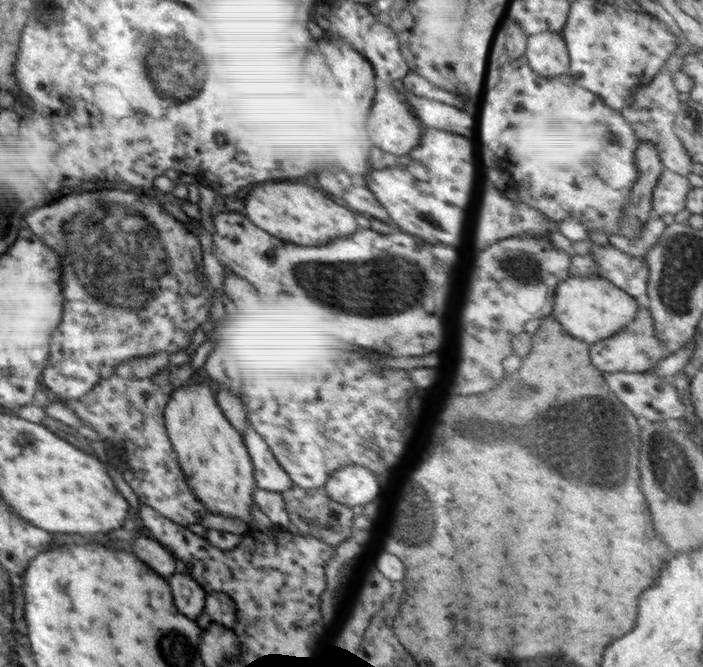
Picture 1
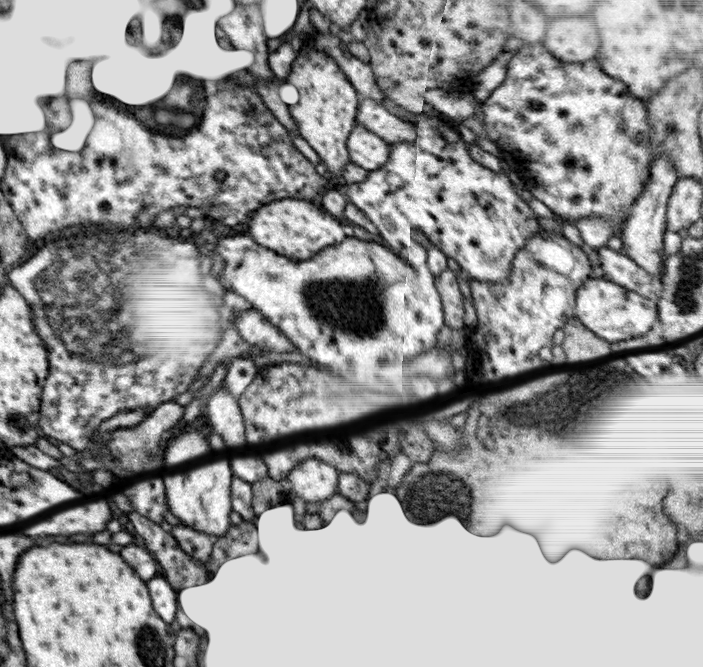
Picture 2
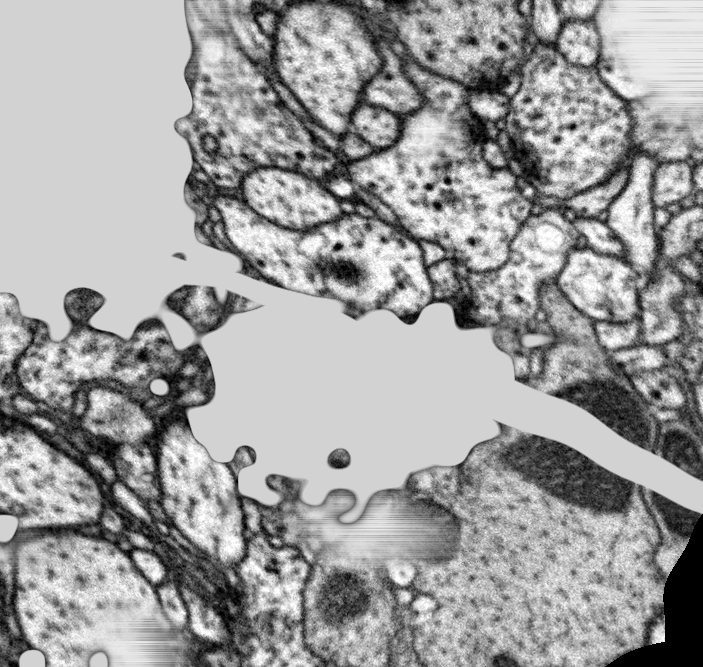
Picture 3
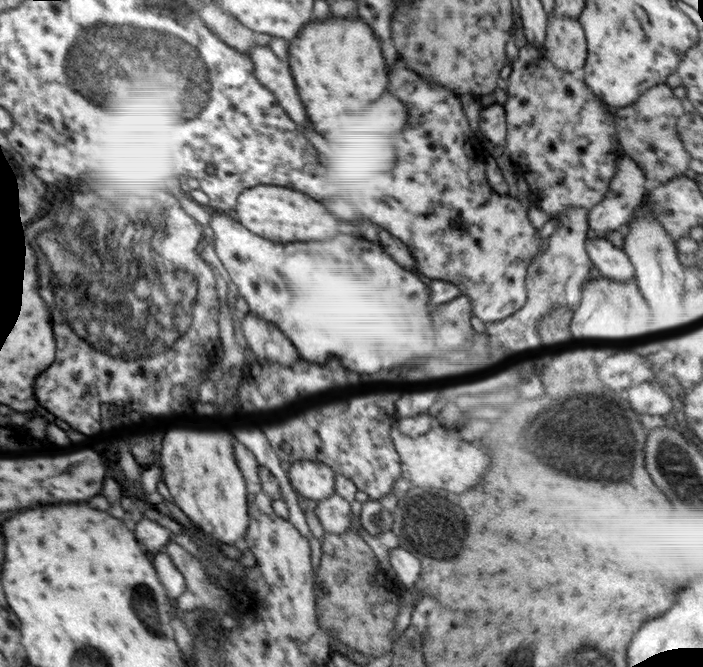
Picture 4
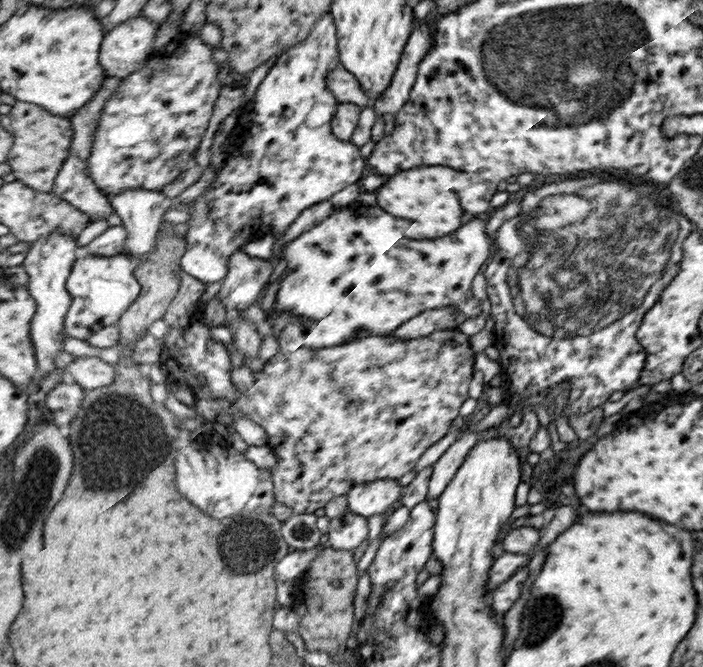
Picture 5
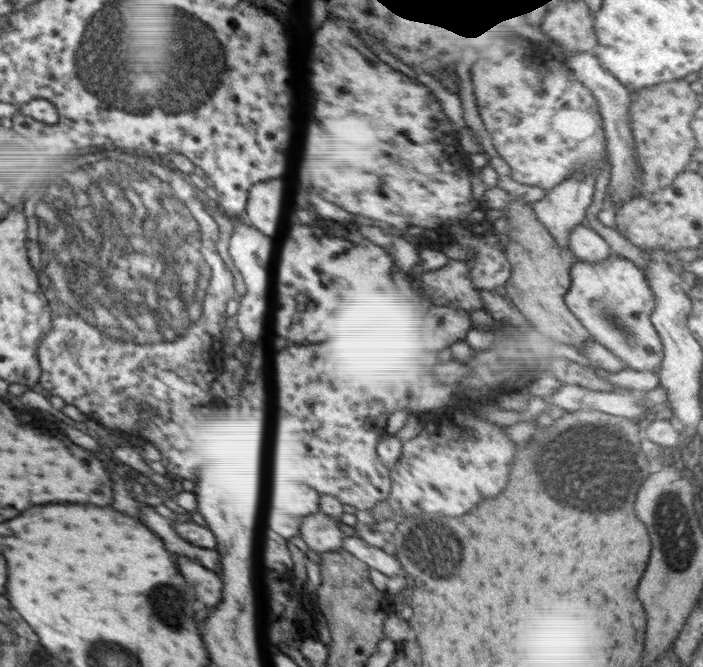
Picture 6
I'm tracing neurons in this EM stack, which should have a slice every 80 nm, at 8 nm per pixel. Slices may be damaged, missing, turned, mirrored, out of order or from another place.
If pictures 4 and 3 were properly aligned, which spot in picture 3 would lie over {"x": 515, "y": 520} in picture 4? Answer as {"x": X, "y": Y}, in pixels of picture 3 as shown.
{"x": 506, "y": 536}

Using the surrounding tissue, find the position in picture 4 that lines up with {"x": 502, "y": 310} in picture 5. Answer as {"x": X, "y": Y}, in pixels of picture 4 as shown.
{"x": 205, "y": 330}

